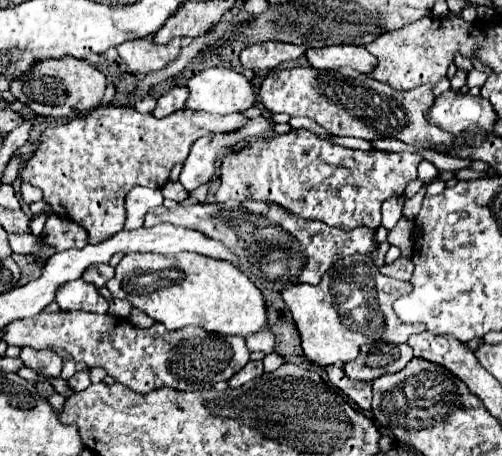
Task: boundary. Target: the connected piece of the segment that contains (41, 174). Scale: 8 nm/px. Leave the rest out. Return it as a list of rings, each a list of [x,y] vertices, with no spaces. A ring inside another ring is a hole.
[[[109,106],[97,108],[85,116],[79,116],[67,124],[47,128],[41,134],[33,158],[21,172],[21,180],[43,190],[43,200],[51,206],[57,216],[71,218],[81,224],[89,234],[89,244],[99,244],[109,236],[123,230],[125,224],[125,196],[135,186],[161,188],[171,168],[177,162],[185,162],[191,144],[205,134],[219,134],[241,128],[247,122],[243,114],[207,114],[197,110],[179,110],[165,118],[155,118],[151,114],[141,114],[133,106]]]

